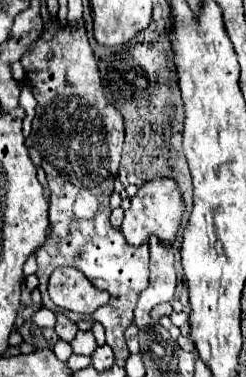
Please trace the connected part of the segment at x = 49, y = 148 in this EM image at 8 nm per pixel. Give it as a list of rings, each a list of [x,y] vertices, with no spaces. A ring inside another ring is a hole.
[[[53,17],[53,23],[45,25],[41,37],[21,57],[21,65],[33,83],[33,95],[37,99],[31,143],[41,155],[41,167],[51,187],[49,221],[53,231],[35,253],[43,307],[53,313],[59,311],[47,293],[49,277],[57,267],[67,265],[83,271],[95,289],[111,295],[109,303],[87,319],[105,327],[107,345],[113,349],[115,359],[125,361],[129,357],[129,349],[123,331],[133,321],[137,297],[149,283],[149,247],[129,245],[123,233],[113,229],[109,223],[109,197],[113,193],[113,179],[119,169],[123,149],[123,115],[119,115],[119,111],[103,95],[99,67],[83,21],[73,25],[67,21],[61,23]],[[81,189],[89,189],[99,199],[99,209],[91,221],[77,219],[73,213],[73,201]]]

